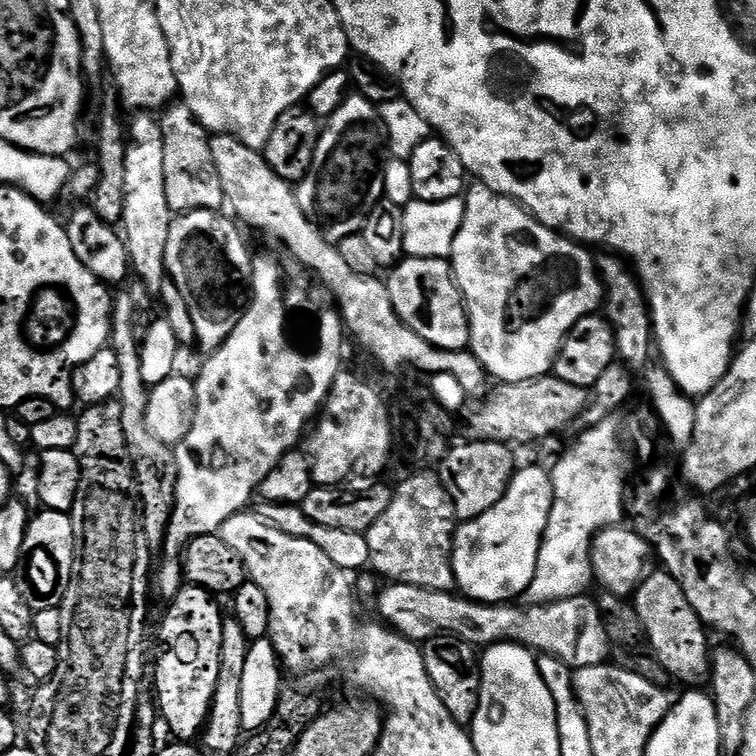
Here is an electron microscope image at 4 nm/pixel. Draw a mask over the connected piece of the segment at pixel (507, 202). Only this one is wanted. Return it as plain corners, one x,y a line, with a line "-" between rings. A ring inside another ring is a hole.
476,182
473,185
473,188
471,185
467,189
466,195
463,197
464,217
462,218
462,226
458,230
458,238
454,238
450,257
452,272
456,275
456,285
460,287
460,292
464,295
464,306
468,309
470,351
472,355
478,358
478,362
482,362
489,377
496,382
505,384
526,382
530,378
549,375
553,371
556,355
560,353
564,337
572,329
574,322
599,313
605,303
604,281
601,280
599,272
596,271
596,256
593,253
588,253
591,251
585,245
575,240
569,240
567,236
562,236
560,233
542,226
542,222
534,219
531,212
527,208
523,208
517,200
512,200
508,196
500,196
494,190
487,188
485,184

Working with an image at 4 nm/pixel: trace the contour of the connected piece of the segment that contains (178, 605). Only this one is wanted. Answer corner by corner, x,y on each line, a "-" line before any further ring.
185,583
176,599
167,605
168,613
160,624
160,645
156,648
156,696
154,703
159,719
173,732
180,742
192,742
204,731
208,722
208,712
212,709
214,690
218,686
220,669
220,647
222,646
222,626
225,613
220,613
216,605
217,597
196,584

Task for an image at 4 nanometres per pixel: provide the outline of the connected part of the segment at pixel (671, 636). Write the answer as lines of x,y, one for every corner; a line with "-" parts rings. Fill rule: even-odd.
667,570
649,571
644,577
644,581
637,586
634,593
634,607
638,618
644,627
647,647
652,647
651,655
660,665
668,671
669,677
674,681
681,680
684,686
700,686
700,684
709,679
712,670
713,653
708,652
708,635
709,629
701,622
694,606
690,606
690,601
686,599
686,594
682,594
682,586
671,576

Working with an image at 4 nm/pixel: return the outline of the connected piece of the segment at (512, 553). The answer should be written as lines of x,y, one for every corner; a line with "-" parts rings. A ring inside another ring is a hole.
521,467
512,477
506,494
486,514
463,521
452,540
452,569
456,574
456,588
469,598
523,597
534,578
538,566
538,550
552,514
552,477
549,469

